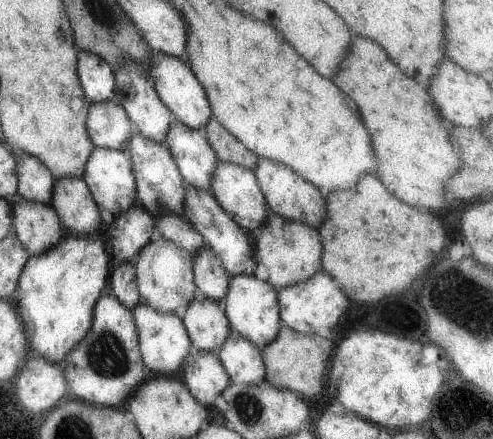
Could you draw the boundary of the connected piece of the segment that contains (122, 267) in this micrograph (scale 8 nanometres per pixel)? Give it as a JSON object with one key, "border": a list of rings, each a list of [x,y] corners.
{"border":[[[119,262],[113,265],[114,270],[109,272],[112,294],[132,311],[143,299],[136,284],[133,262]]]}

